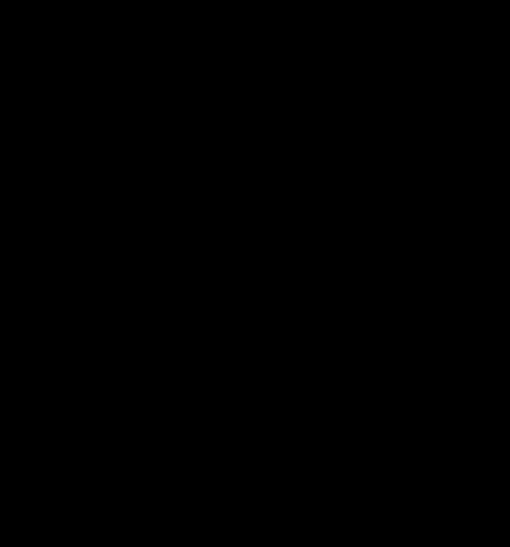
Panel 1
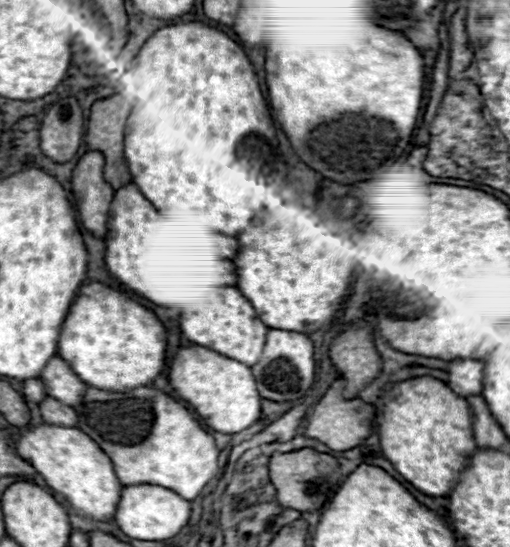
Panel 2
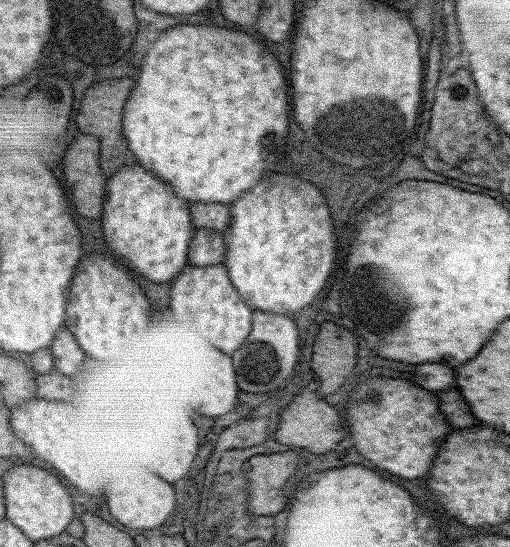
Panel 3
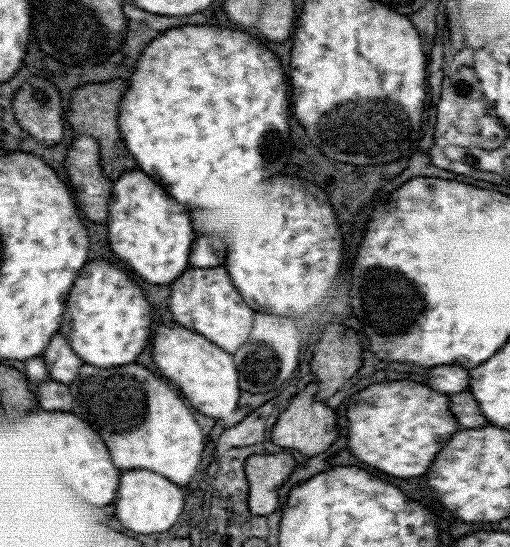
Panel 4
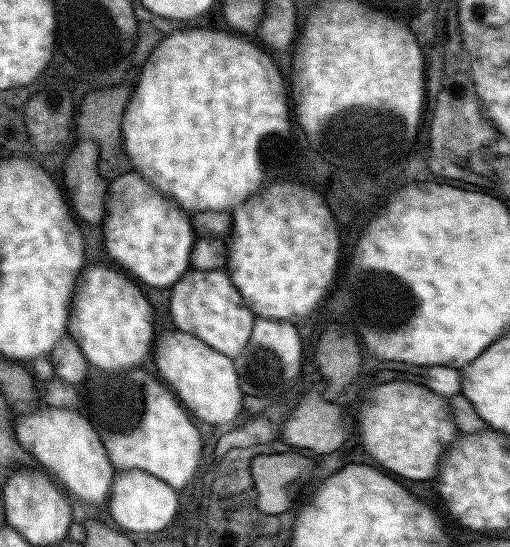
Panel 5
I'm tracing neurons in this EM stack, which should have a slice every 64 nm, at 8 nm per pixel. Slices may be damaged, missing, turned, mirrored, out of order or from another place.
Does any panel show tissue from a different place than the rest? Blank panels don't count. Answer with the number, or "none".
none

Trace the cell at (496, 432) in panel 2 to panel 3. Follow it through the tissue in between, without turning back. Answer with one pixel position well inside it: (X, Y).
(457, 414)

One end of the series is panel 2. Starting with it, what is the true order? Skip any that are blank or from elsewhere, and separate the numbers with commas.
2, 5, 4, 3

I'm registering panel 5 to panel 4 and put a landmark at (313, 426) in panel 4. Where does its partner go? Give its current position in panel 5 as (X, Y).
(321, 424)

